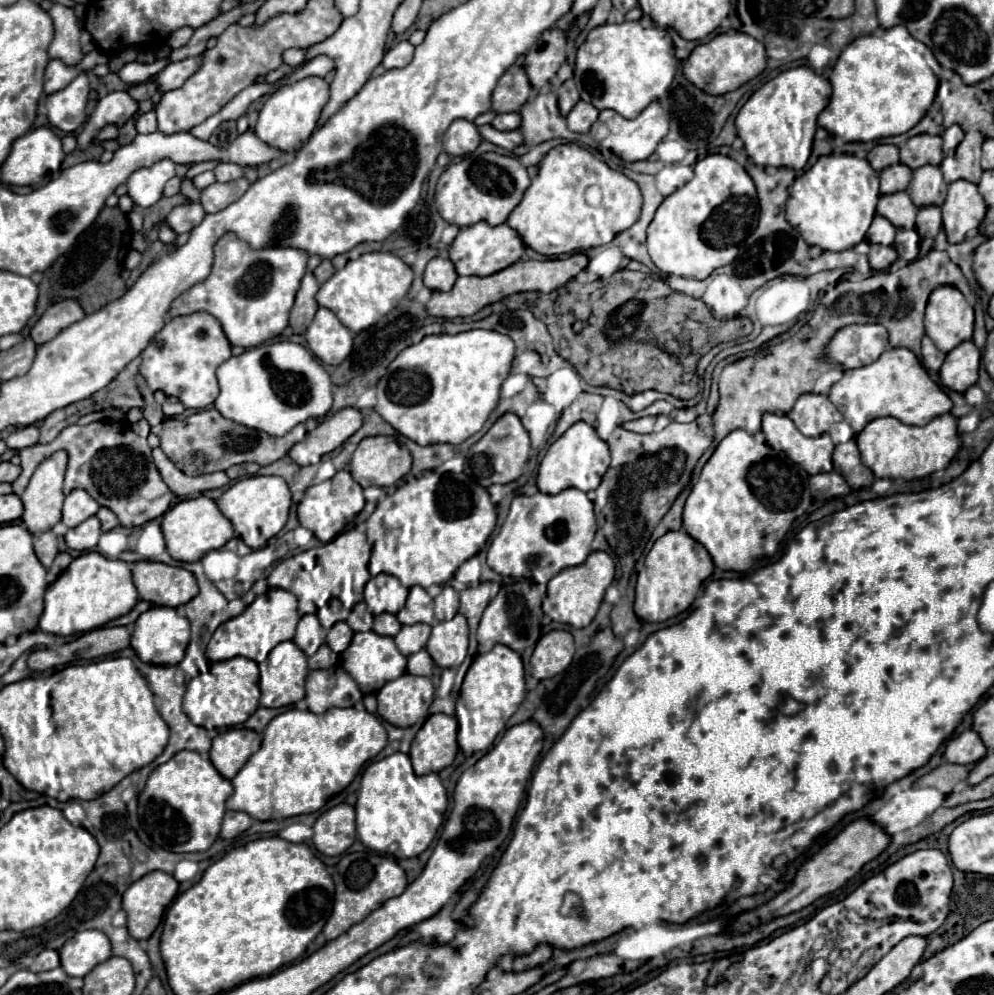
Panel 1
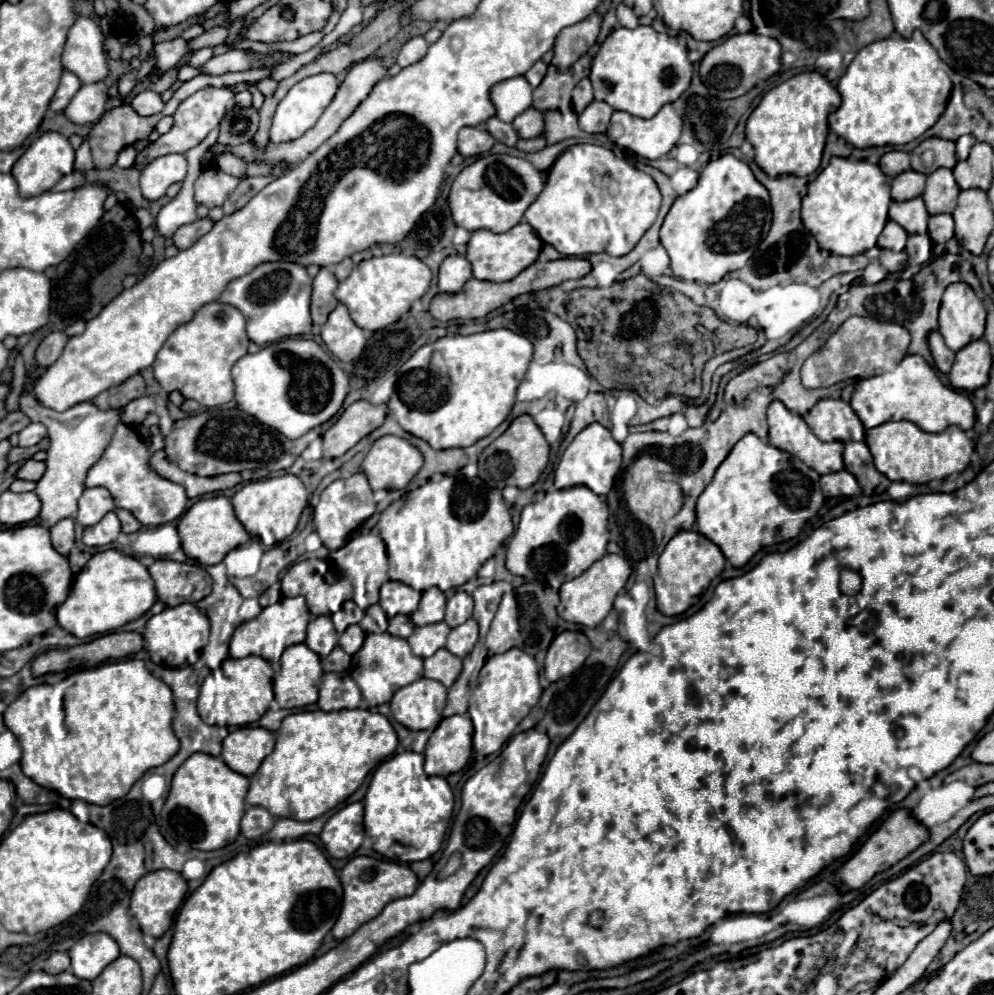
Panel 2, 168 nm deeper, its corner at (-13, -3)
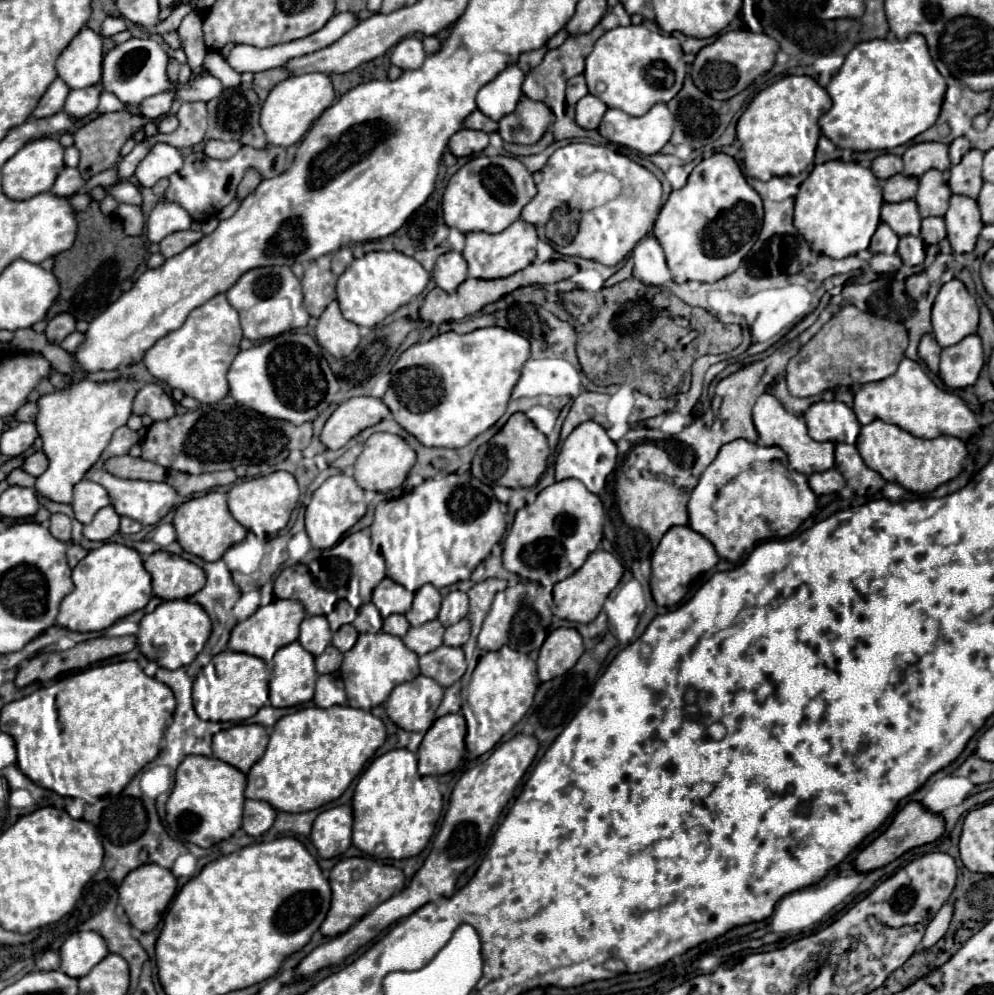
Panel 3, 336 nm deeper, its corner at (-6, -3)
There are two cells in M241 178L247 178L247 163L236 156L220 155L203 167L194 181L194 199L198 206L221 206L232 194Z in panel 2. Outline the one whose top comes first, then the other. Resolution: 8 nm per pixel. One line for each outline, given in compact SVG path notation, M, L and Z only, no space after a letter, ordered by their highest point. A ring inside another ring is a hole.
M220 155L214 158L213 164L218 165L226 175L232 175L235 178L247 178L247 163L239 160L236 156Z
M213 163L203 167L202 173L194 181L194 199L198 206L208 207L221 206L227 196L232 194L240 182L239 178L226 175L218 165Z

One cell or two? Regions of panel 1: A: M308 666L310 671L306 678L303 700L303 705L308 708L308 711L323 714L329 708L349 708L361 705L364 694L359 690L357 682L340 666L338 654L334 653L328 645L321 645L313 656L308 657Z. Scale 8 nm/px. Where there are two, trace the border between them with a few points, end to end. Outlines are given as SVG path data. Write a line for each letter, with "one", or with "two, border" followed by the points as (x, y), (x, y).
A: two, border (338, 663), (328, 668), (310, 670)

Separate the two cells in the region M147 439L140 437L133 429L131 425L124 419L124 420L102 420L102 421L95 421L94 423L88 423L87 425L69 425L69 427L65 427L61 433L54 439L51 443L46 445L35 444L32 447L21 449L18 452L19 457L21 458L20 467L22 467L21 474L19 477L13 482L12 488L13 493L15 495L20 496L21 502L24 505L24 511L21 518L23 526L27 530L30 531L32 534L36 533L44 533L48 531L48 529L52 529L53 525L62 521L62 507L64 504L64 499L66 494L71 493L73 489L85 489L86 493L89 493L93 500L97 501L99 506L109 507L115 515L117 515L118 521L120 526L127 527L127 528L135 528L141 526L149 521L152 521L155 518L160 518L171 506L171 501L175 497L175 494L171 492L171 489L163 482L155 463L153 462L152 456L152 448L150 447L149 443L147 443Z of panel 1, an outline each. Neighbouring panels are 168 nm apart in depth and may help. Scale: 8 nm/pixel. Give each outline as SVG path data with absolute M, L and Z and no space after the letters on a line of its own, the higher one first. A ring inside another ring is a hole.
M102 420L87 425L69 425L51 443L35 444L18 452L21 474L13 482L15 495L25 491L31 475L41 461L58 450L68 453L64 477L64 494L73 489L85 489L99 506L109 507L117 515L120 526L135 528L155 518L160 518L171 506L175 494L163 482L147 439L140 437L124 420Z
M58 450L41 461L41 464L35 468L33 475L31 475L25 491L20 496L24 505L24 511L20 518L23 526L30 533L44 533L62 521L62 507L66 496L64 494L64 477L67 464L68 453L65 450Z

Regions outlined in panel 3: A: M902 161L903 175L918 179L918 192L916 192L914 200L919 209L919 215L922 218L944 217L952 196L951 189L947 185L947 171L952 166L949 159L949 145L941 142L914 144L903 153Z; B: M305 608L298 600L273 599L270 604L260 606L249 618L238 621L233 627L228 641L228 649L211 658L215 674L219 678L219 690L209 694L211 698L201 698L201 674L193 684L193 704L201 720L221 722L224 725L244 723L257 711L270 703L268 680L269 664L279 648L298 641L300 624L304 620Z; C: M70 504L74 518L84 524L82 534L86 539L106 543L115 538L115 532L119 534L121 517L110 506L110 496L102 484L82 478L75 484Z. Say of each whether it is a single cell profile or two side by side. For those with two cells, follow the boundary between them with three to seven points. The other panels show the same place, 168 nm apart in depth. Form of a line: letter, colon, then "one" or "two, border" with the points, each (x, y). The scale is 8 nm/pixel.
A: two, border (946, 173), (939, 169), (931, 168), (927, 169), (917, 178)
B: two, border (227, 649), (257, 655), (267, 665)
C: two, border (109, 505), (103, 507), (84, 525)

